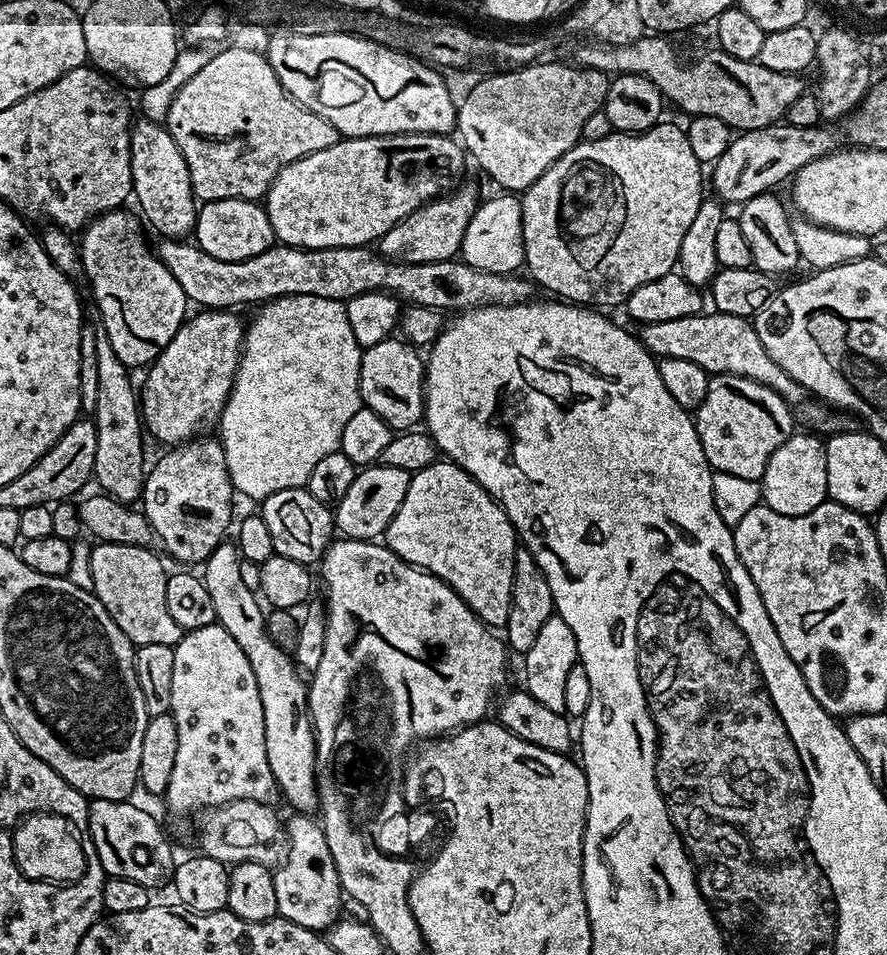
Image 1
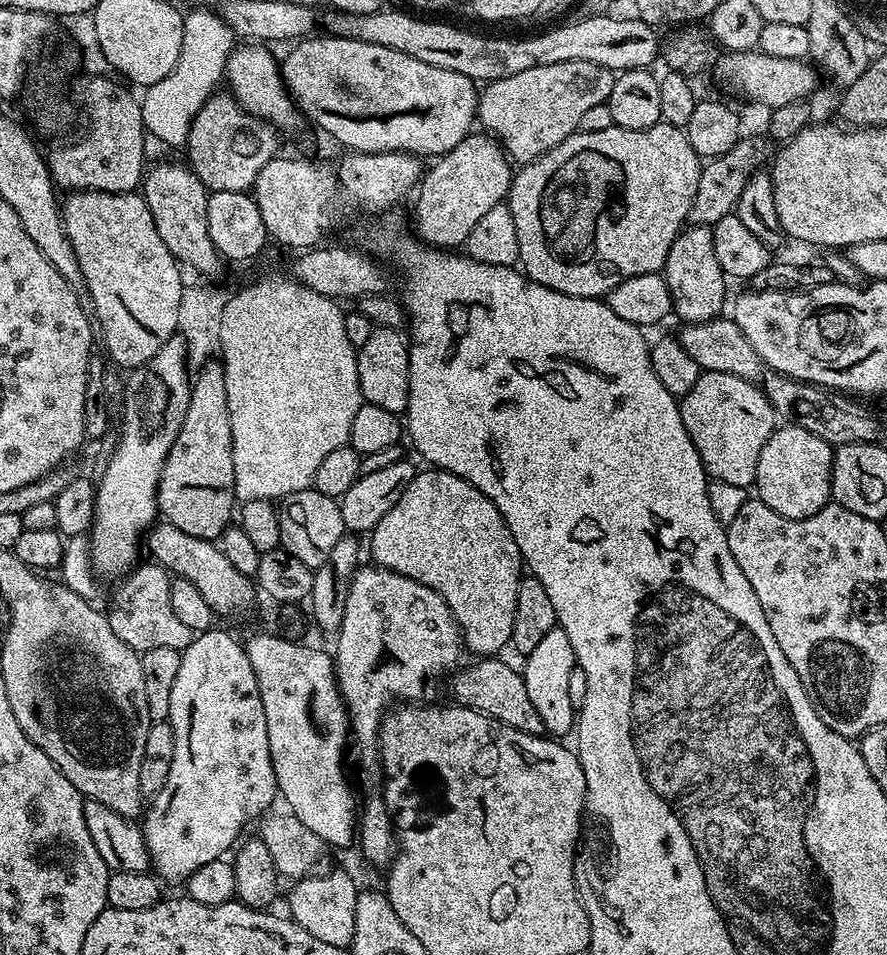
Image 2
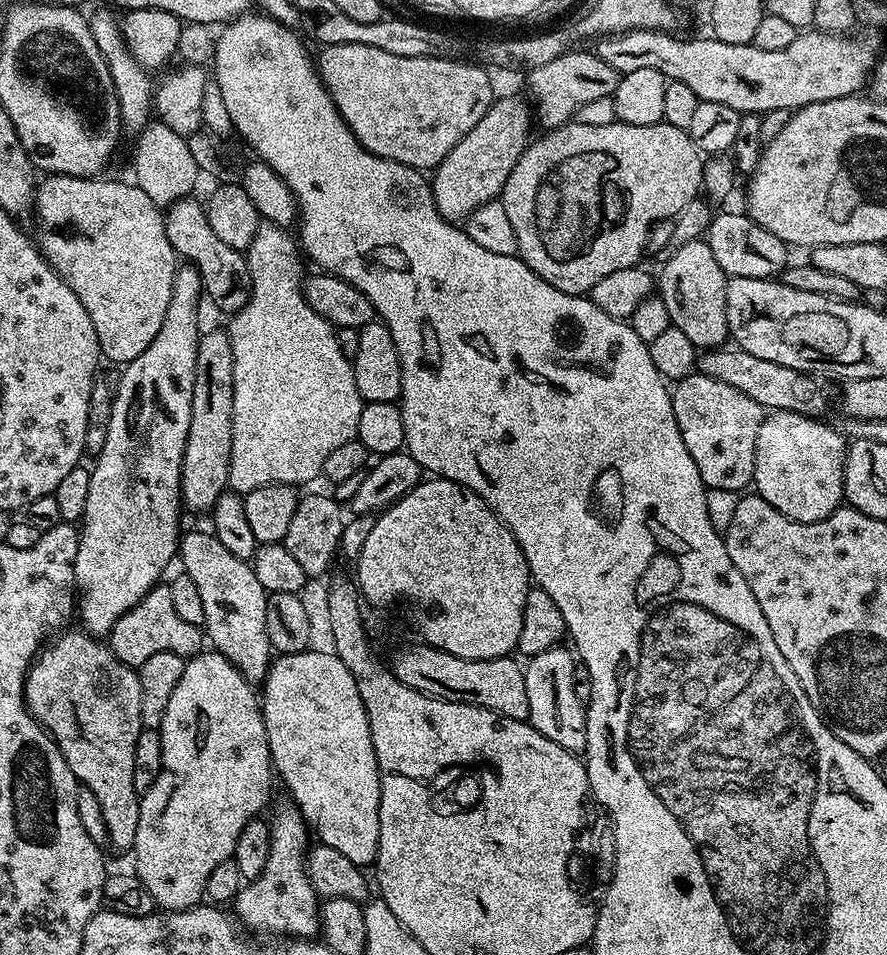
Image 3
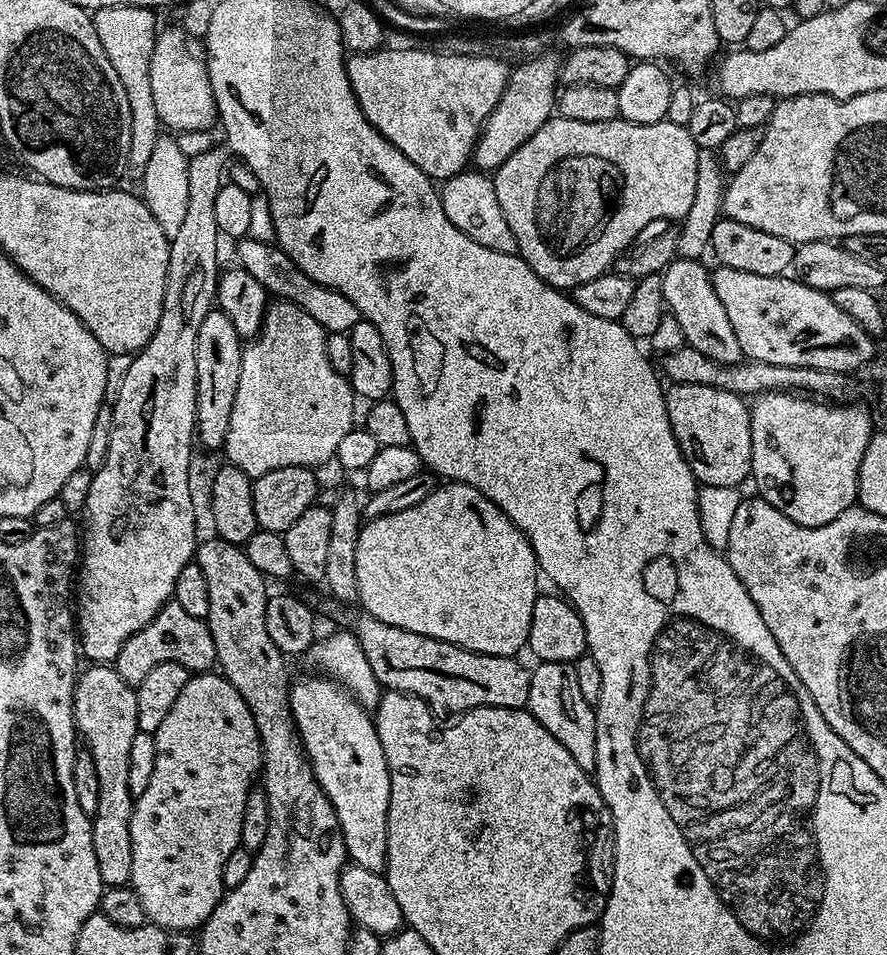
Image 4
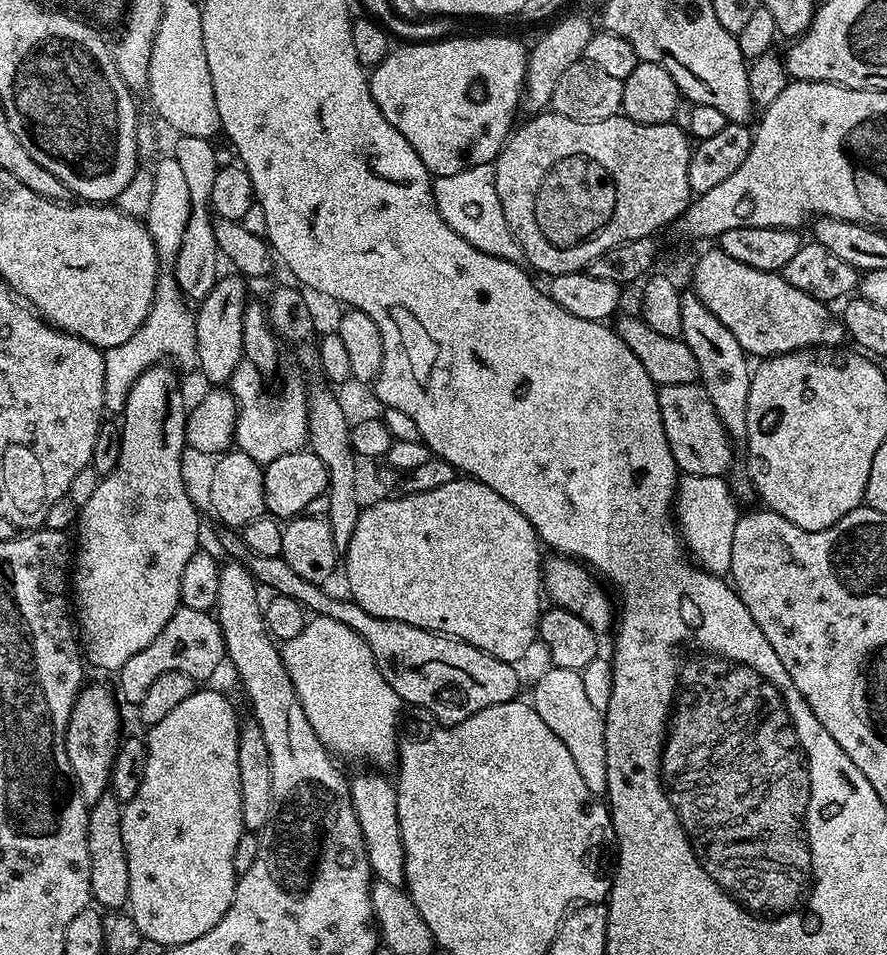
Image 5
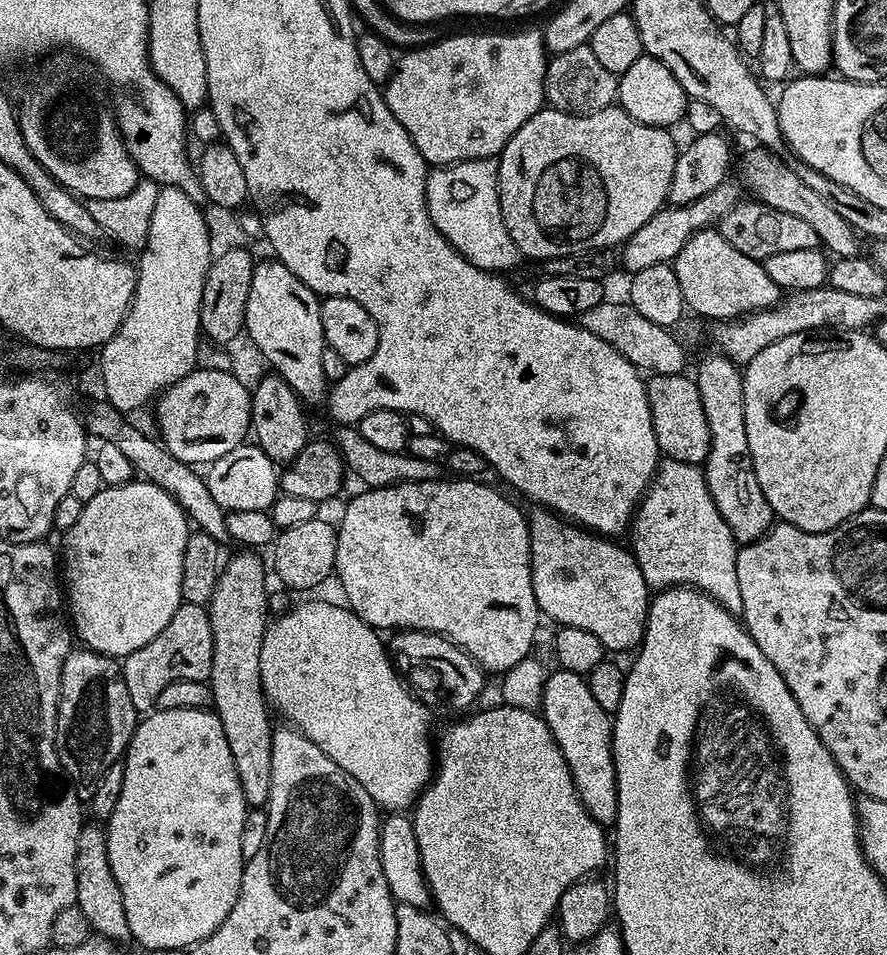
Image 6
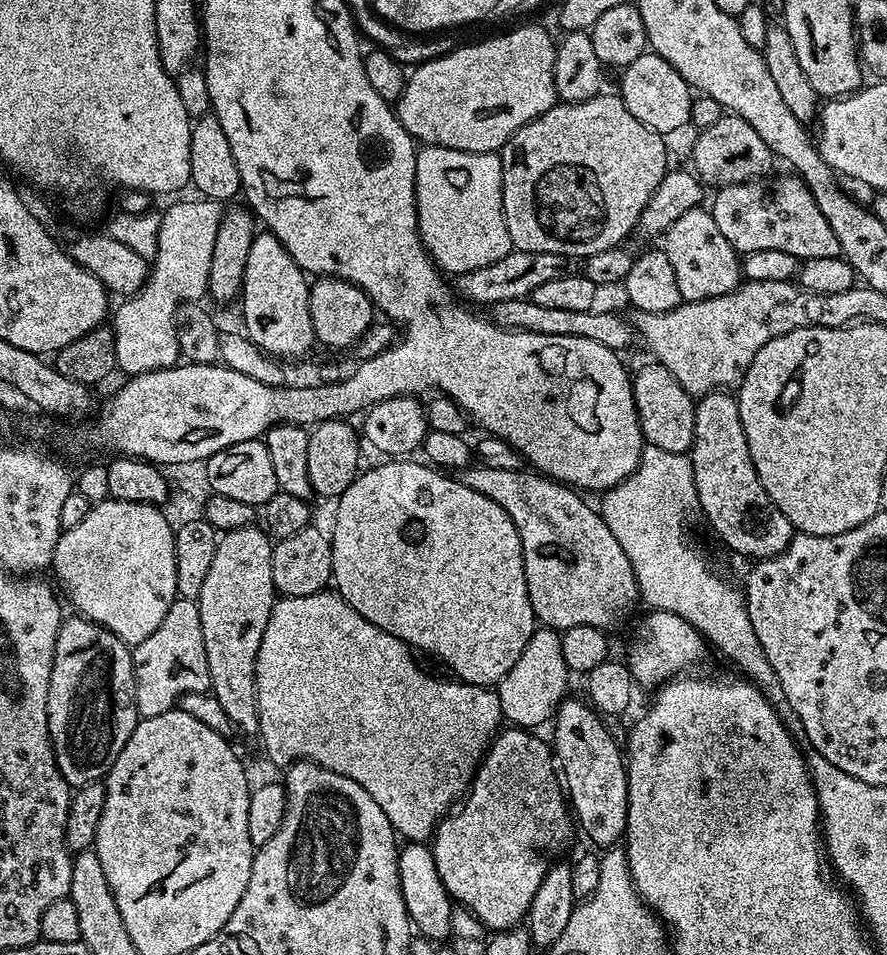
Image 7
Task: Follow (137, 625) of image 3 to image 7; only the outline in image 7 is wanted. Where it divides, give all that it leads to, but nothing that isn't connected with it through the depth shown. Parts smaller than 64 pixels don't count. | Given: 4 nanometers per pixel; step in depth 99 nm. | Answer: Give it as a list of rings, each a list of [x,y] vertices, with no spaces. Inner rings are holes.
[[[177,598],[166,610],[158,630],[135,645],[136,710],[141,717],[171,712],[186,694],[207,693],[212,687],[210,666],[206,666],[206,646],[202,638],[202,618],[195,600]]]

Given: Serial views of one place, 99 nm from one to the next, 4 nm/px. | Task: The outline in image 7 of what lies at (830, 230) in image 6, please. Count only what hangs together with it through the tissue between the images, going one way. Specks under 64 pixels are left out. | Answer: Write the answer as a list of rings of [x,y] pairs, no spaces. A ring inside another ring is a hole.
[[[726,114],[714,122],[714,126],[699,129],[692,156],[696,159],[694,171],[700,177],[700,183],[712,190],[719,190],[731,184],[741,184],[747,180],[759,180],[774,163],[772,151],[758,138],[758,130],[750,126],[740,116]]]

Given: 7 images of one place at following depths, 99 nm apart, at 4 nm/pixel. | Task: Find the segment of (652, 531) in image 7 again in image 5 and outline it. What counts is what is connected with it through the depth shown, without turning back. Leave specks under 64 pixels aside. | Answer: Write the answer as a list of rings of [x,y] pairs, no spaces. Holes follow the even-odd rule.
[[[681,475],[676,485],[674,520],[681,541],[704,571],[723,577],[730,573],[730,553],[734,547],[734,526],[742,515],[729,481],[724,476]]]

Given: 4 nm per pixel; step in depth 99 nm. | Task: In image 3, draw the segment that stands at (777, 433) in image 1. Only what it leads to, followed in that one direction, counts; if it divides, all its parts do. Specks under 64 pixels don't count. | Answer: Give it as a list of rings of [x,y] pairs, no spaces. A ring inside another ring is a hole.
[[[698,370],[675,381],[670,391],[674,422],[678,422],[682,442],[686,442],[698,474],[702,474],[705,488],[743,493],[747,489],[744,487],[753,483],[758,430],[766,409],[758,406],[754,398],[742,394],[742,390],[734,390],[734,386],[726,386],[726,382],[718,382],[718,378],[710,378]]]

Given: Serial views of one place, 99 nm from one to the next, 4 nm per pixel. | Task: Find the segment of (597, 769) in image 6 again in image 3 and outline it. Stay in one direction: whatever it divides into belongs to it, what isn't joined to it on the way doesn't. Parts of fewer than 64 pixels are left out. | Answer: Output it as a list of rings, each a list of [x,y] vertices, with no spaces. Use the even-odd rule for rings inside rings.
[[[557,646],[531,657],[523,665],[526,678],[526,699],[530,701],[527,721],[538,734],[558,742],[568,752],[583,753],[586,746],[585,701],[574,694],[574,666],[577,661],[567,647]]]

